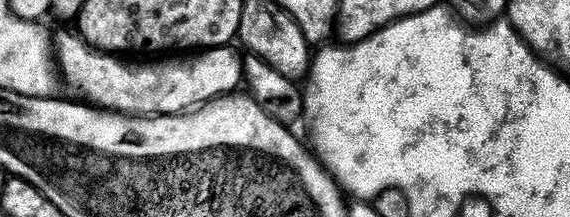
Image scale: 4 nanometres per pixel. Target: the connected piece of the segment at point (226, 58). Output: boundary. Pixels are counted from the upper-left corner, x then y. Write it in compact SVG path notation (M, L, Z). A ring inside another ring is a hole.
M74 32L63 33L57 37L57 61L62 76L69 84L80 89L94 106L100 110L128 115L174 115L194 111L209 101L214 101L220 95L231 95L235 89L244 84L243 63L240 54L234 53L234 48L209 49L200 52L191 61L191 65L143 65L140 69L130 69L122 65L120 58L106 55L91 49L82 37Z

